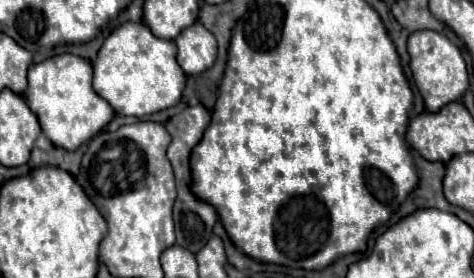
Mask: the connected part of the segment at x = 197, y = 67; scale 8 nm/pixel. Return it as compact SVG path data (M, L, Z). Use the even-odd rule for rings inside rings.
M200 22L188 26L174 42L178 46L178 64L186 74L200 74L216 60L216 38Z

